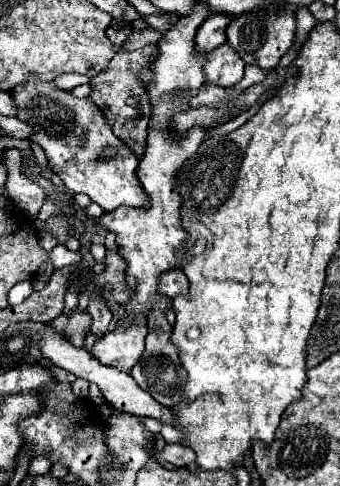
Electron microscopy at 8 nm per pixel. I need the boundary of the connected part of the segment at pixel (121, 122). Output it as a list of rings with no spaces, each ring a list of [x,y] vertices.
[[[149,44],[145,48],[133,50],[133,52],[117,52],[113,56],[113,60],[109,62],[109,66],[91,78],[91,100],[101,108],[101,112],[105,114],[105,118],[109,118],[109,124],[113,126],[113,132],[117,134],[117,138],[121,138],[127,146],[131,146],[133,154],[137,158],[141,158],[145,154],[145,140],[147,140],[147,122],[149,122],[149,114],[151,114],[151,104],[149,104],[149,96],[143,88],[141,82],[141,70],[147,66],[147,62],[153,58],[157,46]]]

